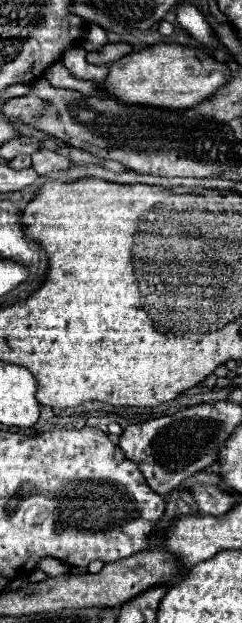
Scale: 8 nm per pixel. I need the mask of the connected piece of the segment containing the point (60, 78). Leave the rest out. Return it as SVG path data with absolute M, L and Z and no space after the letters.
M54 62L54 66L50 66L50 70L44 74L44 78L52 84L52 86L58 86L58 88L70 88L70 90L78 90L82 94L88 94L88 96L104 96L94 82L86 82L86 80L80 80L76 76L72 76L62 62Z

